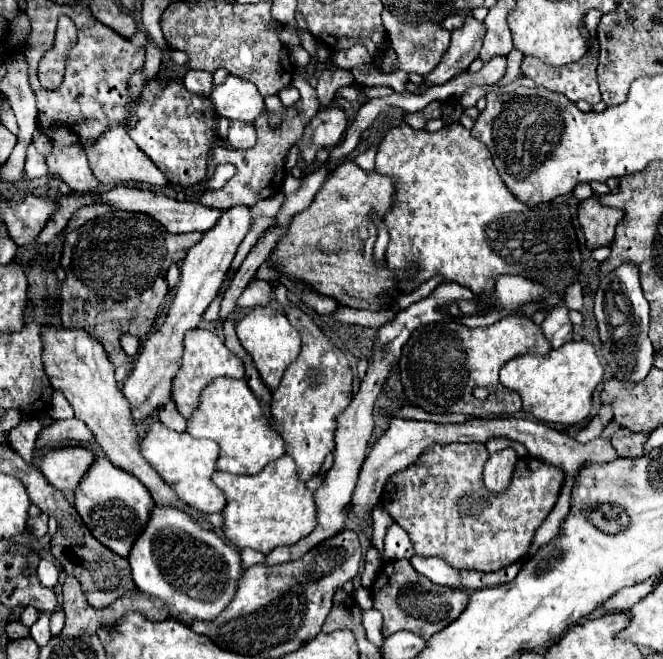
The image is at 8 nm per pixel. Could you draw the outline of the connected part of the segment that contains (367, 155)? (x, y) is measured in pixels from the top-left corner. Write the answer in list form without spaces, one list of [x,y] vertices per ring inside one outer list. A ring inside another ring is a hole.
[[[372,144],[366,152],[362,152],[360,156],[356,156],[356,164],[364,170],[364,172],[372,172],[374,170],[374,156],[376,156],[376,144]]]

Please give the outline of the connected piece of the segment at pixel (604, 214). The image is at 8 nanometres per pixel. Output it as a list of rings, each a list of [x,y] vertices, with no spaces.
[[[596,196],[582,200],[578,206],[578,222],[586,236],[586,246],[590,250],[608,246],[614,238],[614,228],[622,216],[622,210],[602,206]]]

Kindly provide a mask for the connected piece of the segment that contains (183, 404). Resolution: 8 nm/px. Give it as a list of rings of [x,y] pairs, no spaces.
[[[202,328],[188,330],[188,334],[184,336],[184,356],[180,362],[180,370],[172,380],[172,400],[184,418],[188,418],[188,414],[196,410],[200,390],[218,376],[244,378],[244,364],[234,354],[230,354],[230,350],[214,332]]]

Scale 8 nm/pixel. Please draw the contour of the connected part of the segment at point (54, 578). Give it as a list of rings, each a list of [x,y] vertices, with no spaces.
[[[42,560],[40,566],[38,566],[38,578],[40,578],[40,582],[42,582],[44,586],[54,588],[54,584],[58,582],[58,568],[56,568],[52,562]]]

